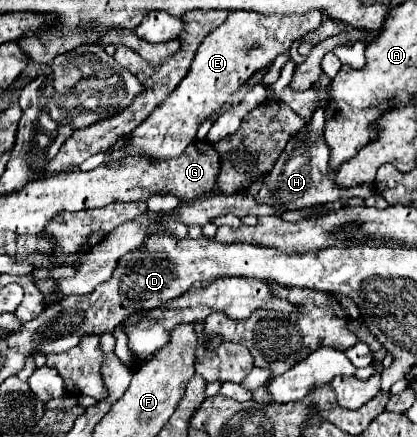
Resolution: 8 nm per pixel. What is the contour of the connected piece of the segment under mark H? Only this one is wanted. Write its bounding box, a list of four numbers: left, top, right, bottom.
[256,108,376,210]

